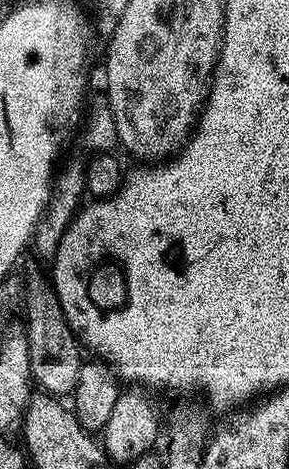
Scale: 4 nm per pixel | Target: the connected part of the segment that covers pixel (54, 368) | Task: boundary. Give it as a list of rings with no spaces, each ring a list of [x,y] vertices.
[[[35,275],[27,281],[27,325],[25,324],[27,342],[29,343],[29,363],[34,384],[42,392],[60,399],[74,394],[75,384],[79,382],[79,368],[84,358],[81,354],[81,342],[71,330],[71,324],[59,306],[59,297],[50,280]]]

